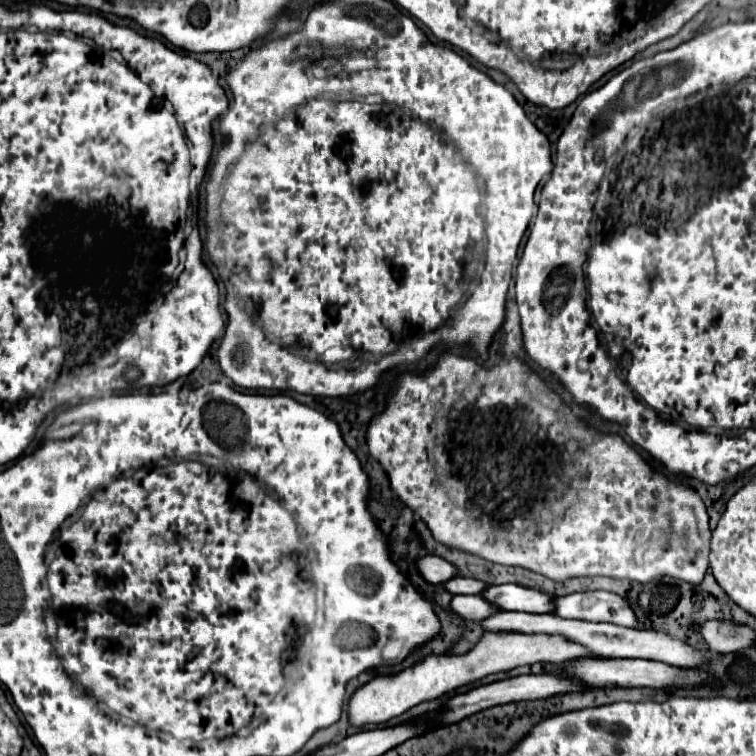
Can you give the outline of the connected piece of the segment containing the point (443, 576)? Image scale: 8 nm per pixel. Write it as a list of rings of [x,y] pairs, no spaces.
[[[437,555],[417,557],[415,559],[415,569],[427,583],[433,583],[433,585],[445,583],[445,581],[449,581],[457,575],[457,569],[449,561],[441,559]]]

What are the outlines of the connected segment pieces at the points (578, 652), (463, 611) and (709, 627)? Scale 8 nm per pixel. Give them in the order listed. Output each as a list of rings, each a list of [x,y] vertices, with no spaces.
[[[483,633],[481,641],[465,655],[427,655],[415,665],[393,673],[393,675],[377,675],[369,683],[361,685],[349,699],[347,705],[347,721],[351,727],[361,727],[367,723],[383,723],[389,721],[403,711],[411,709],[421,701],[431,701],[449,693],[461,685],[473,683],[491,673],[509,671],[519,665],[533,663],[565,663],[569,659],[593,657],[585,647],[577,643],[569,643],[559,635],[525,635],[525,633]]]
[[[453,595],[449,607],[453,613],[461,615],[467,621],[481,621],[497,613],[497,609],[489,605],[485,599],[479,599],[479,595]]]
[[[705,621],[701,625],[701,635],[713,651],[735,653],[755,643],[755,633],[733,621]]]

